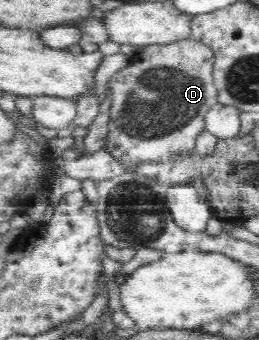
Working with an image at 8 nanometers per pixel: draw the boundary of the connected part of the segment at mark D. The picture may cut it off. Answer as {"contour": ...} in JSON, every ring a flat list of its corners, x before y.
{"contour":[[192,39,140,49,138,59,118,71,109,82,109,88,113,89,114,95,106,150,124,160,157,160,173,154,176,150,194,148,195,141,205,130,206,115,214,105,220,103,213,77,215,62,216,53,200,41]]}

